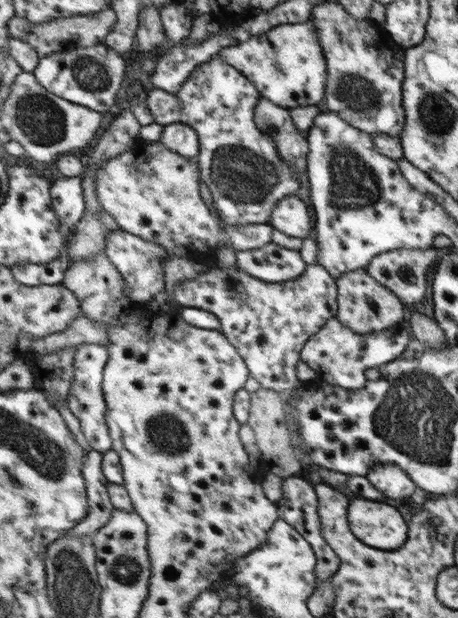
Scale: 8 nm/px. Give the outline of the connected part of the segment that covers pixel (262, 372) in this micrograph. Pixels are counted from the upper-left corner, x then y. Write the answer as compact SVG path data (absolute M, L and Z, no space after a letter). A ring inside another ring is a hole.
M312 264L295 280L268 283L248 272L234 268L217 268L202 272L198 278L186 280L175 291L180 307L197 307L215 313L222 322L224 335L247 361L251 375L264 389L285 396L300 387L297 370L303 347L327 321L339 314L339 285L320 264Z

